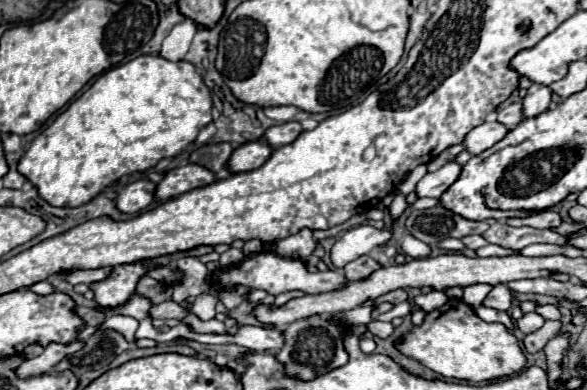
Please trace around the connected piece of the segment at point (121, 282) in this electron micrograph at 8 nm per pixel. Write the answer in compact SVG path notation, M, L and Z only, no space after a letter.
M151 259L151 261L139 261L131 265L117 265L111 269L111 277L101 283L93 283L91 289L95 291L95 301L103 309L115 309L119 305L125 305L133 295L137 281L147 275L147 271L155 267L167 265L167 259Z

